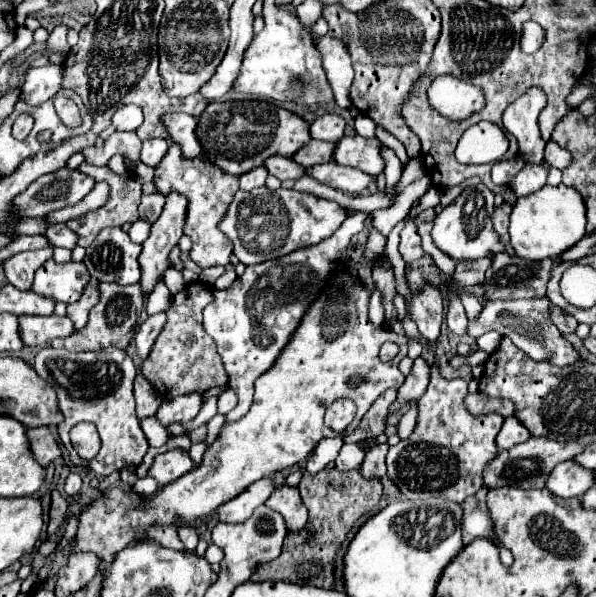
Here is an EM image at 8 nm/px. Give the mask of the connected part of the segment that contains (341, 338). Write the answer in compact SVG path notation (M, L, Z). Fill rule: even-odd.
M342 272L336 274L336 286L328 286L328 290L324 292L326 294L320 296L316 304L312 304L312 310L308 310L304 322L300 324L300 330L296 330L296 338L292 338L292 342L284 348L284 354L280 354L280 358L276 360L276 366L272 366L272 370L264 372L256 380L256 394L254 394L250 412L238 422L224 424L220 436L206 450L202 462L194 466L188 474L184 474L180 480L174 480L166 484L164 488L160 488L152 498L146 498L132 490L124 492L122 488L108 488L98 500L94 500L86 510L80 512L80 528L70 548L72 554L94 552L100 558L100 570L104 570L104 566L108 566L122 548L126 548L132 542L148 540L146 532L150 526L174 526L178 522L196 522L210 516L212 512L218 510L218 506L242 494L252 482L264 476L282 472L302 462L322 438L338 436L334 430L324 426L326 406L330 406L336 398L352 398L358 406L354 420L345 430L348 435L359 426L362 416L368 412L372 402L384 390L388 390L390 386L400 388L404 384L404 376L398 370L398 362L406 356L406 336L392 334L392 330L388 330L386 326L380 326L380 328L372 326L372 322L368 320L370 292L362 284L352 286L352 282L348 282L348 274L342 274ZM386 340L396 342L400 346L400 352L394 360L384 364L378 358L378 350ZM352 378L360 378L362 382L356 388L352 388L350 386Z

